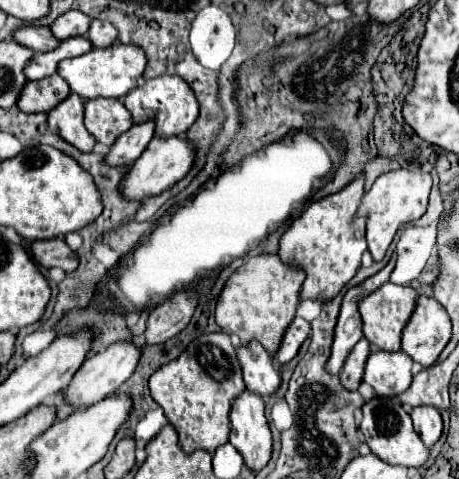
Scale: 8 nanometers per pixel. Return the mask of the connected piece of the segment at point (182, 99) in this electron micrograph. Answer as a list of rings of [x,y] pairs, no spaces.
[[[159,76],[147,80],[145,84],[141,84],[139,88],[135,88],[125,96],[125,108],[131,112],[133,124],[153,120],[155,136],[163,136],[163,138],[183,136],[199,114],[199,104],[193,90],[179,76]]]

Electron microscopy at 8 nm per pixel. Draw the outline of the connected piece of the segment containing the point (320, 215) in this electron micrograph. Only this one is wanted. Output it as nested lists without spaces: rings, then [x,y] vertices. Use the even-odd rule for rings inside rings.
[[[361,172],[343,190],[313,202],[281,236],[279,258],[297,264],[305,270],[307,278],[301,288],[301,300],[331,300],[357,272],[361,254],[367,250],[365,242],[365,216],[357,216],[359,204],[365,196],[365,174]]]

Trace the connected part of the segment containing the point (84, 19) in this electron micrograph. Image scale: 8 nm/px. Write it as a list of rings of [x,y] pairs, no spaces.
[[[67,10],[55,22],[49,24],[49,30],[57,40],[67,40],[73,36],[85,36],[91,18],[79,10]]]

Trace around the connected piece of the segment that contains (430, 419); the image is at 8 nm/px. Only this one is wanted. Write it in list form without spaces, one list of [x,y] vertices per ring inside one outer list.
[[[417,406],[417,408],[413,408],[411,418],[413,418],[415,432],[419,434],[423,444],[427,448],[431,448],[441,438],[441,430],[443,430],[439,410],[433,406]]]

